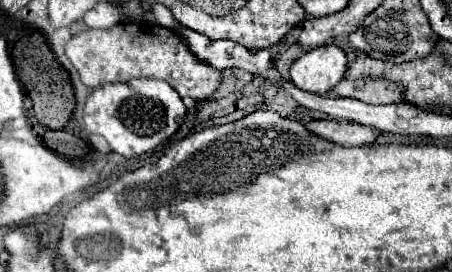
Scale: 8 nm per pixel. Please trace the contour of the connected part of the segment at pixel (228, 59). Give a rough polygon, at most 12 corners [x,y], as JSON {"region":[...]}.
{"region":[[190,28],[174,32],[196,60],[244,68],[282,82],[270,50],[250,52],[232,40],[210,40]]}

